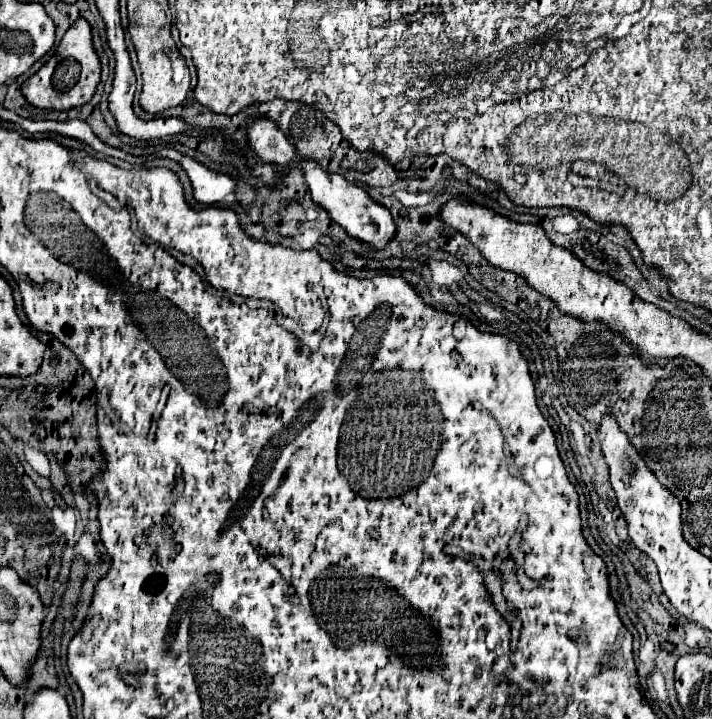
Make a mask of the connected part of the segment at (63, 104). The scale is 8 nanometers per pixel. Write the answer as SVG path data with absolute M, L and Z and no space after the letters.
M84 18L76 20L70 26L70 30L66 32L66 36L56 48L54 58L48 60L34 76L30 76L22 84L22 94L26 96L26 100L32 106L44 108L44 110L70 110L74 106L82 106L90 102L100 82L102 64L92 44L92 28Z

